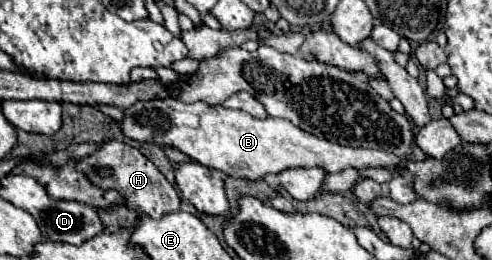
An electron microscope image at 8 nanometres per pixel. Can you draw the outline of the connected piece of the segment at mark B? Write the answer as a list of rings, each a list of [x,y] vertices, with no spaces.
[[[157,98],[157,100],[141,100],[129,108],[123,108],[125,118],[113,120],[121,122],[121,132],[137,142],[153,142],[159,146],[171,146],[197,160],[199,164],[219,170],[233,178],[259,180],[267,174],[279,174],[287,168],[299,166],[323,166],[329,174],[337,174],[349,166],[367,168],[367,166],[383,166],[397,168],[399,158],[385,150],[369,150],[369,148],[349,148],[333,144],[325,138],[317,138],[301,128],[293,126],[289,120],[281,118],[265,118],[257,120],[241,110],[229,110],[223,106],[207,106],[203,102],[183,104],[175,98]]]

